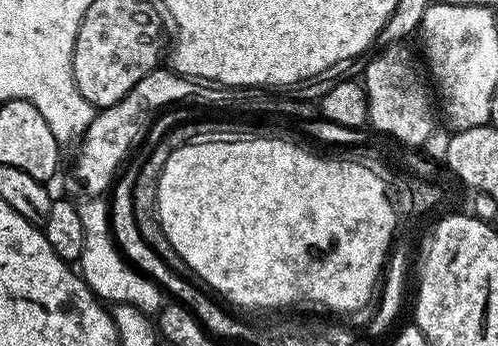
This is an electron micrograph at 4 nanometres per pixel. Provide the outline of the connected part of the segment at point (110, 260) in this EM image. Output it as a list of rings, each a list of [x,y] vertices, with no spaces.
[[[89,197],[78,204],[78,215],[85,228],[84,250],[77,262],[80,276],[95,293],[96,297],[110,304],[131,304],[148,315],[156,314],[163,306],[160,286],[149,277],[135,270],[120,253],[111,236],[110,212],[106,200]]]

